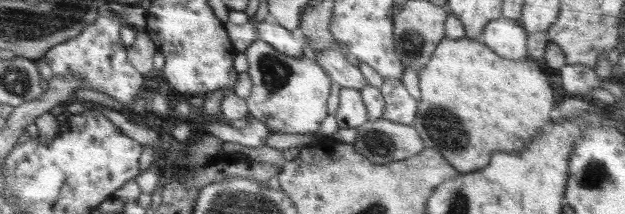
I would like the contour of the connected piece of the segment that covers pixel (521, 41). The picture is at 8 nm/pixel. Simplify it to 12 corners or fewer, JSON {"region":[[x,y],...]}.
{"region":[[491,20],[476,40],[502,58],[531,61],[519,20]]}

